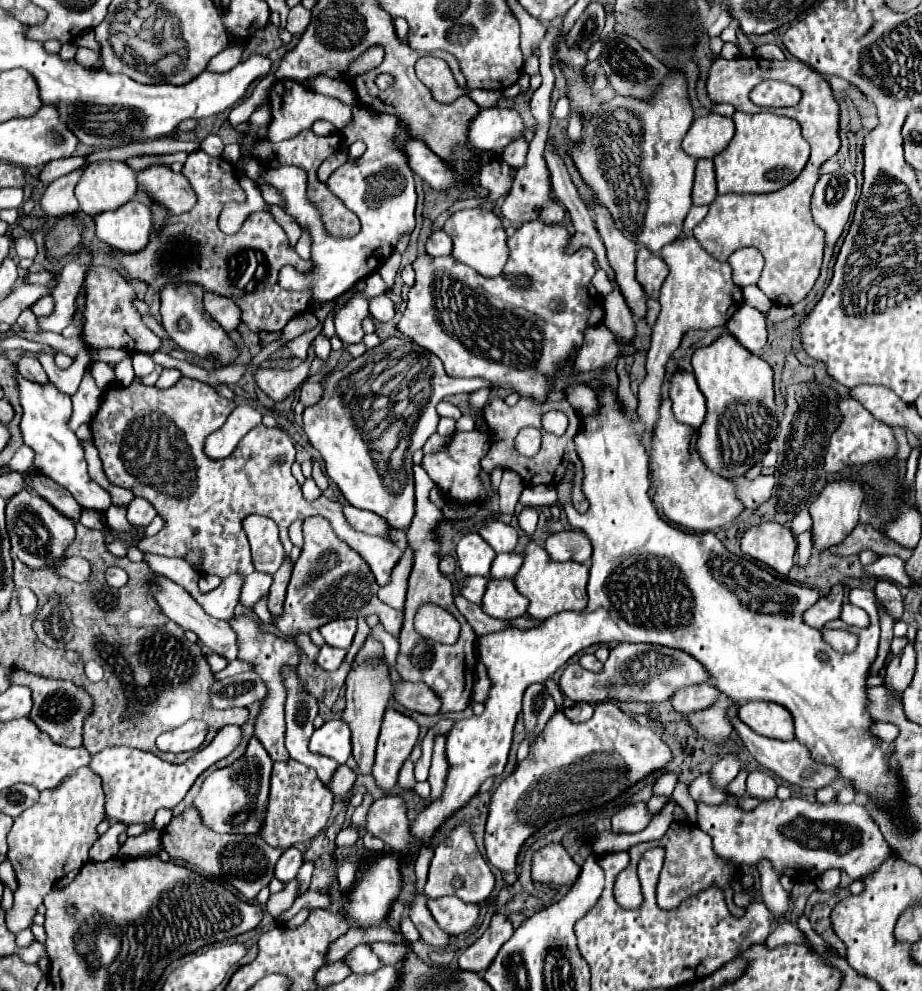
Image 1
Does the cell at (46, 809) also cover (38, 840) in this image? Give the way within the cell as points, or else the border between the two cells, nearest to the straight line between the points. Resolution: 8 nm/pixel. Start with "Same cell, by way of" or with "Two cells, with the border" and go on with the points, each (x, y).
Same cell, by way of (45, 825)

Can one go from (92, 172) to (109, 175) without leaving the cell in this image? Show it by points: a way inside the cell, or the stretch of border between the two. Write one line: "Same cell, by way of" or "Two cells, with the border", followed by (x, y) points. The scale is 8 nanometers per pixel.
Same cell, by way of (101, 175)

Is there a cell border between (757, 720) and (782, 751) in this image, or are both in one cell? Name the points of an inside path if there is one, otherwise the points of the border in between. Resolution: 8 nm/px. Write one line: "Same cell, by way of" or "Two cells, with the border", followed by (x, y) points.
Two cells, with the border (737, 706), (738, 718), (756, 734), (783, 741), (795, 739)

